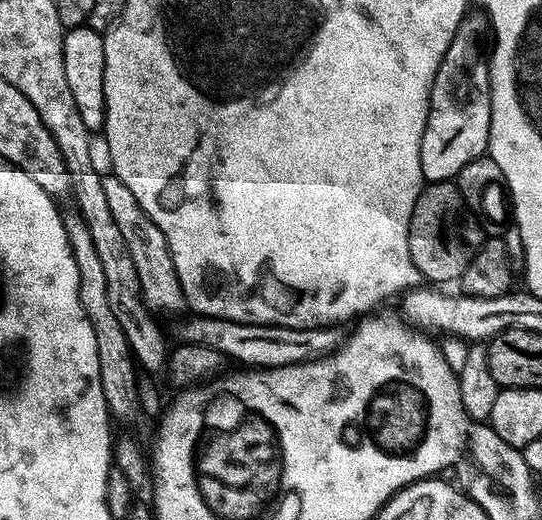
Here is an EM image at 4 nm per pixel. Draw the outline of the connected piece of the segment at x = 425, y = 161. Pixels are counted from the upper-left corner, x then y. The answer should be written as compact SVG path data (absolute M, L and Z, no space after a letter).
M460 34L448 46L432 82L428 122L420 142L420 166L426 182L453 181L468 162L487 155L490 146L490 66L472 37Z

